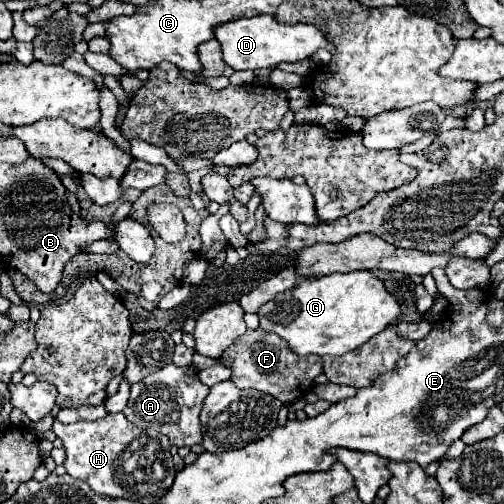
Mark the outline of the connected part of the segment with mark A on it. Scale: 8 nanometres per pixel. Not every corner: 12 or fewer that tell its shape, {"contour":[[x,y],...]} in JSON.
{"contour":[[170,363],[132,385],[122,413],[176,447],[202,443],[208,393]]}

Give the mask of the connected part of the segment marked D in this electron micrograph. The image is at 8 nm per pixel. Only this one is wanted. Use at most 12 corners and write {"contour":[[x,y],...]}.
{"contour":[[272,15],[214,27],[234,71],[276,67],[332,51],[312,25]]}

